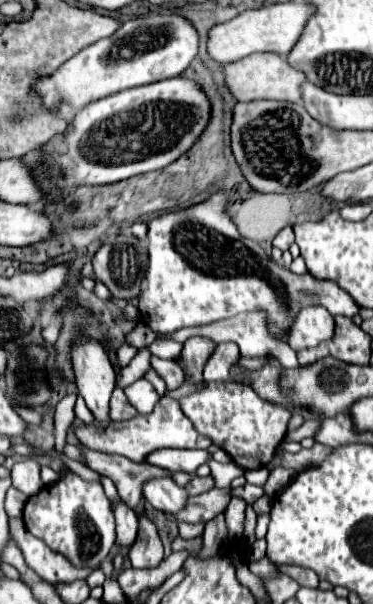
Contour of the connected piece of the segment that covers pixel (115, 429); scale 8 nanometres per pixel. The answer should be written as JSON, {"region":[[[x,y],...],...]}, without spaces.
{"region":[[[161,397],[159,403],[155,405],[153,413],[149,413],[149,415],[133,417],[133,421],[111,423],[111,429],[107,433],[97,433],[95,425],[91,423],[91,425],[77,427],[75,435],[81,441],[81,445],[87,445],[89,449],[99,449],[105,453],[119,453],[119,455],[125,455],[137,463],[145,461],[145,457],[157,449],[167,449],[167,447],[173,447],[173,449],[207,449],[213,443],[209,437],[203,437],[195,431],[191,421],[179,409],[179,403],[175,399],[169,399],[169,397]]]}

